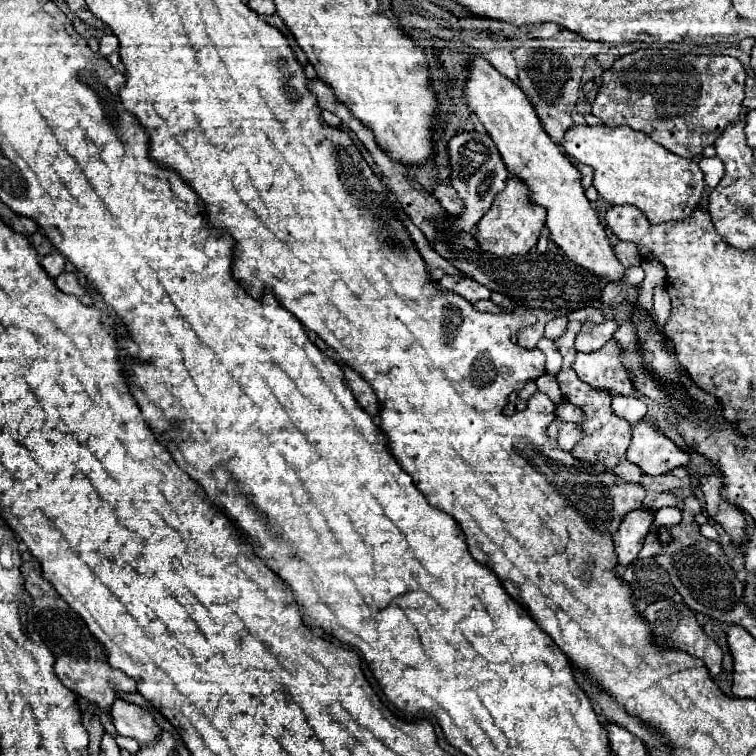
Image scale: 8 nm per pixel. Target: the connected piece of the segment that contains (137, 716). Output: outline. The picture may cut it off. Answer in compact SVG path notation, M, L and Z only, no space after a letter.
M116 700L112 704L112 722L120 736L134 738L140 746L154 744L162 732L148 710L126 700Z

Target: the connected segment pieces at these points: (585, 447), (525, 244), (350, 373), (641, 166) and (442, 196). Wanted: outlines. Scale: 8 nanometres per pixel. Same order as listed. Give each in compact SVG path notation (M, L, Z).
M570 322L568 324L568 330L562 338L554 340L558 352L562 354L564 362L562 362L562 370L558 372L558 382L560 382L560 390L564 394L564 398L576 406L580 406L586 414L586 420L584 424L580 424L580 428L584 430L586 438L582 442L578 442L578 446L572 448L572 452L580 458L580 460L586 460L586 462L592 462L596 468L608 468L612 472L616 472L618 476L622 476L626 482L638 482L642 472L638 466L634 466L632 462L626 460L626 450L630 446L630 430L632 426L628 426L628 422L624 422L624 418L618 418L614 412L612 412L612 406L610 406L610 394L604 392L604 390L598 390L598 388L592 388L590 384L578 380L578 376L574 374L572 370L572 362L574 362L574 354L576 354L576 348L574 348L574 340L578 336L578 332L582 330L582 324L580 322Z
M512 176L506 184L506 188L496 194L492 208L484 214L484 218L480 218L478 226L476 226L476 240L480 244L482 250L492 252L496 256L512 256L512 254L526 254L532 250L532 246L536 246L538 236L542 234L542 228L546 224L546 210L538 204L534 204L530 200L530 190L526 188L526 184Z
M342 366L342 372L344 372L344 382L346 382L346 386L352 390L354 398L358 400L358 404L360 404L372 418L376 418L376 414L378 414L378 400L376 400L376 396L374 396L374 390L370 388L370 384L364 382L364 380L362 380L352 368L348 368L348 366Z
M572 126L562 146L574 160L594 168L594 188L604 200L636 206L656 224L688 218L702 200L706 182L698 164L664 150L648 134L638 134L630 126Z
M440 184L434 188L434 196L438 198L438 202L448 210L448 214L456 214L460 216L466 208L464 208L464 200L456 194L456 190L452 190L452 186Z

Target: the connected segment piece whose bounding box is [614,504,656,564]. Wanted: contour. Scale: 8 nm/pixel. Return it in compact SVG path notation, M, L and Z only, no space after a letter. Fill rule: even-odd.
M642 504L640 508L628 512L624 516L624 522L620 524L620 530L616 532L614 546L618 554L618 564L630 564L640 548L644 546L644 538L650 532L650 526L654 522L654 510Z

